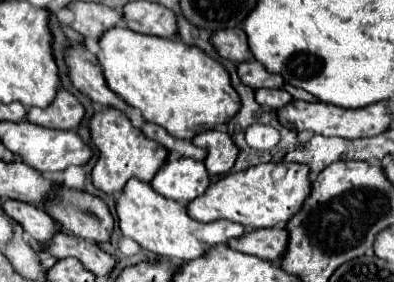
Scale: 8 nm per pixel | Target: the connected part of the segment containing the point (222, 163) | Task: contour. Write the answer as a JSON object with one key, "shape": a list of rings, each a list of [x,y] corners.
{"shape":[[[205,130],[191,140],[195,146],[207,150],[205,166],[209,174],[225,174],[231,170],[237,158],[237,146],[233,144],[231,136],[227,132],[217,130]]]}

